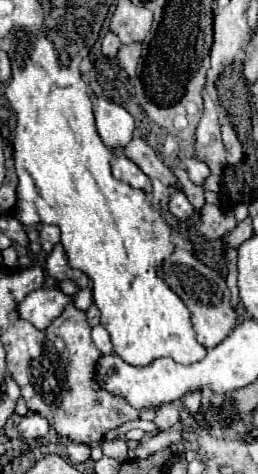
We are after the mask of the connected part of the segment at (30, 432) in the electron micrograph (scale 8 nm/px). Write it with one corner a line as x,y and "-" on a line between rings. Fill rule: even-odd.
29,413
17,426
21,437
25,439
41,439
49,431
49,423
39,413

